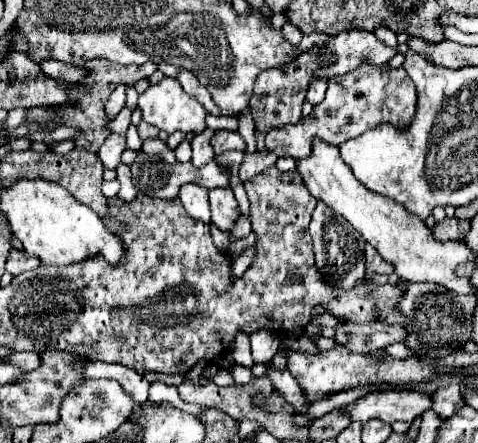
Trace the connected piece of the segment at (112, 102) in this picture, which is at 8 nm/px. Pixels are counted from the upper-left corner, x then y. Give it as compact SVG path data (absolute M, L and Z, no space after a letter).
M118 85L118 89L114 89L114 93L106 101L106 115L116 117L124 107L124 99L126 99L126 85Z

